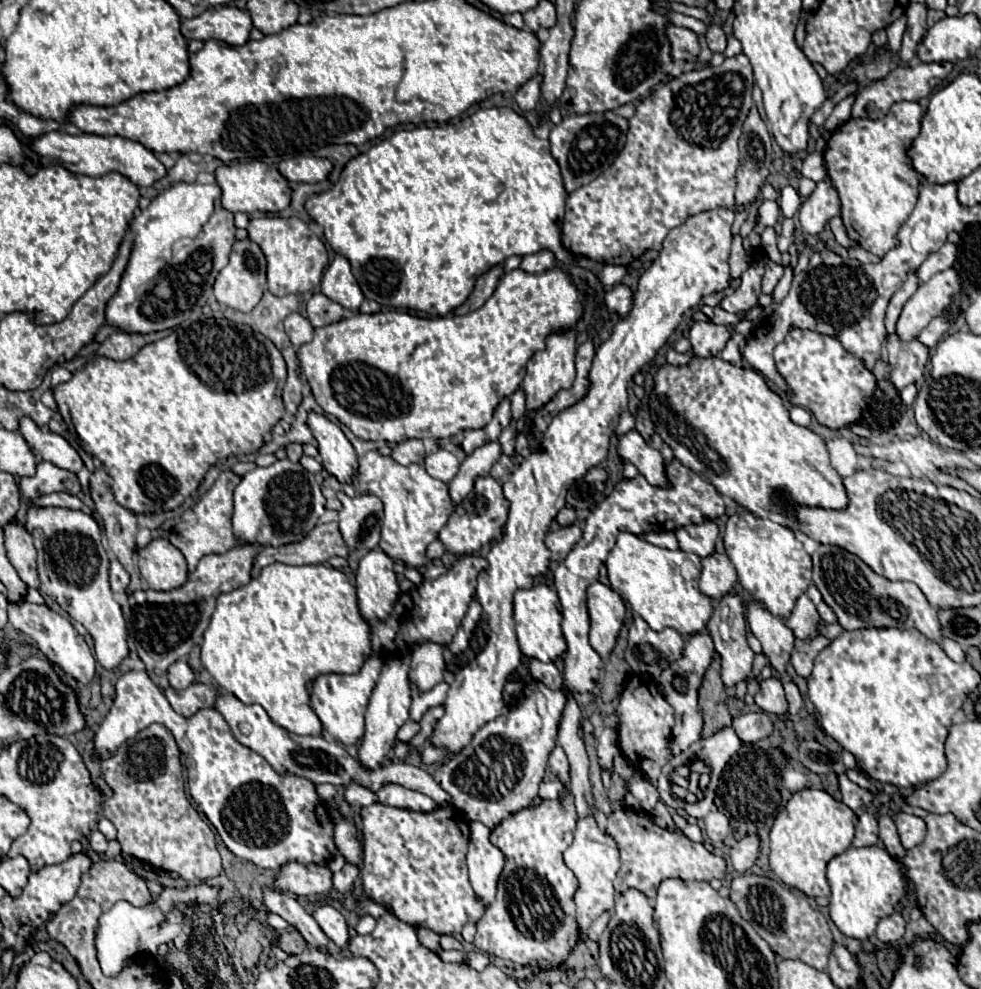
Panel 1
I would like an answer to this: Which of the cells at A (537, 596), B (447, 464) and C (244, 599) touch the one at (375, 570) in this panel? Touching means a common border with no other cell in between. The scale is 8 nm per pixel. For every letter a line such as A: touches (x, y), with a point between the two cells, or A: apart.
A: apart
B: apart
C: touches (358, 608)

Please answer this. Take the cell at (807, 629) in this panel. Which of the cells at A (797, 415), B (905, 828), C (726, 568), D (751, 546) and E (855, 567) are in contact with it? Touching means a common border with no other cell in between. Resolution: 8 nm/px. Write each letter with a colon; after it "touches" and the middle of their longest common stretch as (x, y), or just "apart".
A: apart
B: apart
C: apart
D: touches (796, 600)
E: touches (818, 591)

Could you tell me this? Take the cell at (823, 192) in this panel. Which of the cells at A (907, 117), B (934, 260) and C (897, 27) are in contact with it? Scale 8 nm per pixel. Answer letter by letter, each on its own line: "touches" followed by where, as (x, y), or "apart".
A: touches (837, 193)
B: apart
C: apart

